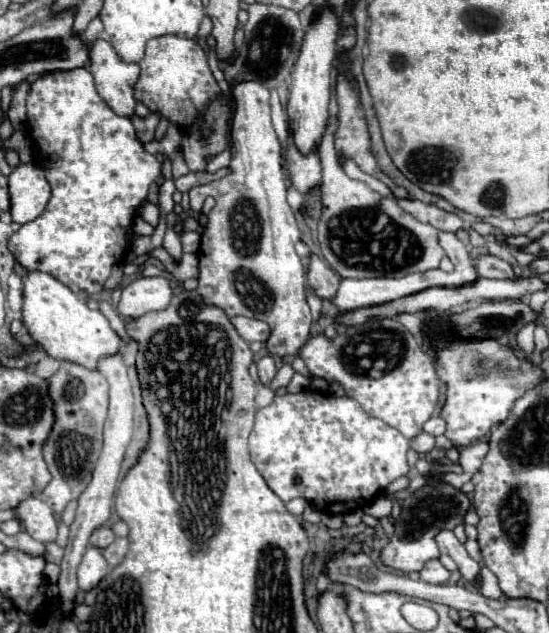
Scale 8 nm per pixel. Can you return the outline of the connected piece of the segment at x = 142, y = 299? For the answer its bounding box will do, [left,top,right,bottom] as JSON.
[118,278,172,318]

